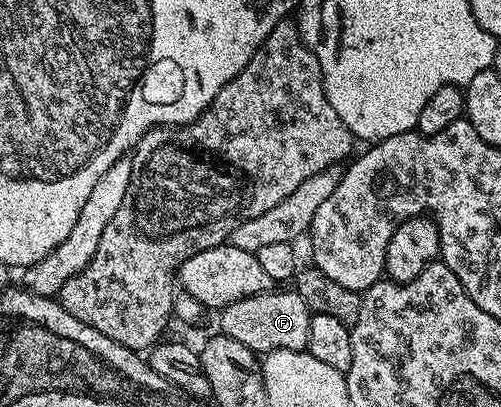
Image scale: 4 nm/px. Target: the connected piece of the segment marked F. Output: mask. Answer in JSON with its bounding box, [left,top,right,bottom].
[221,287,310,355]

